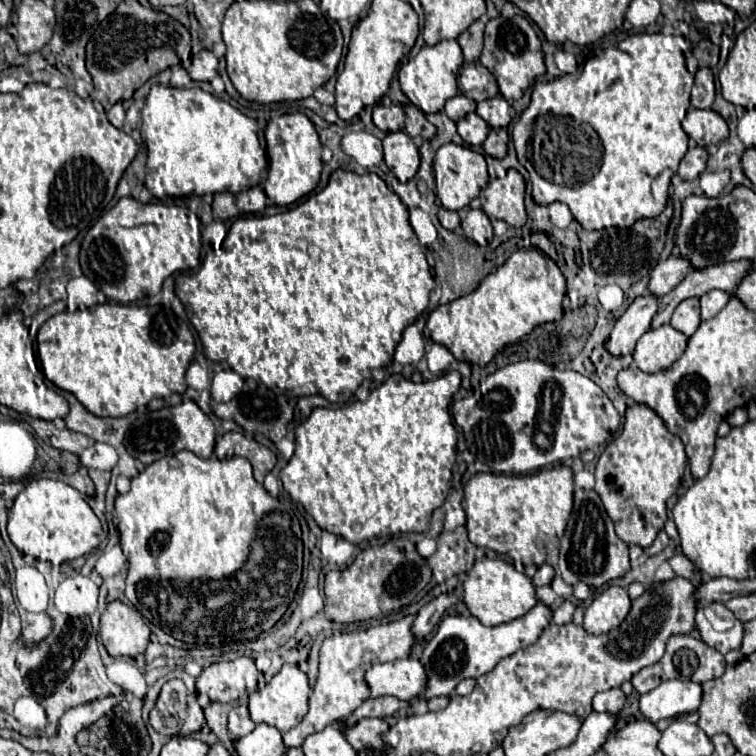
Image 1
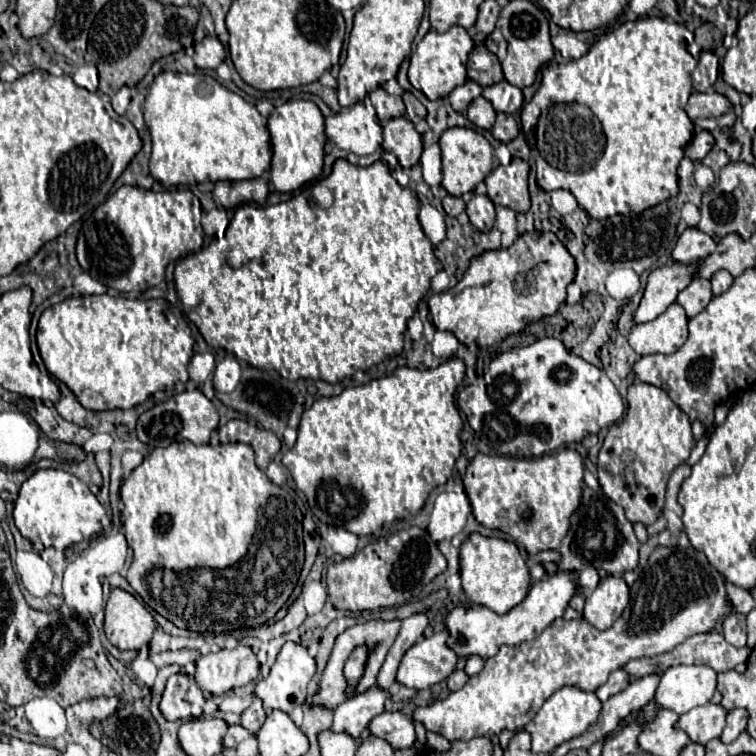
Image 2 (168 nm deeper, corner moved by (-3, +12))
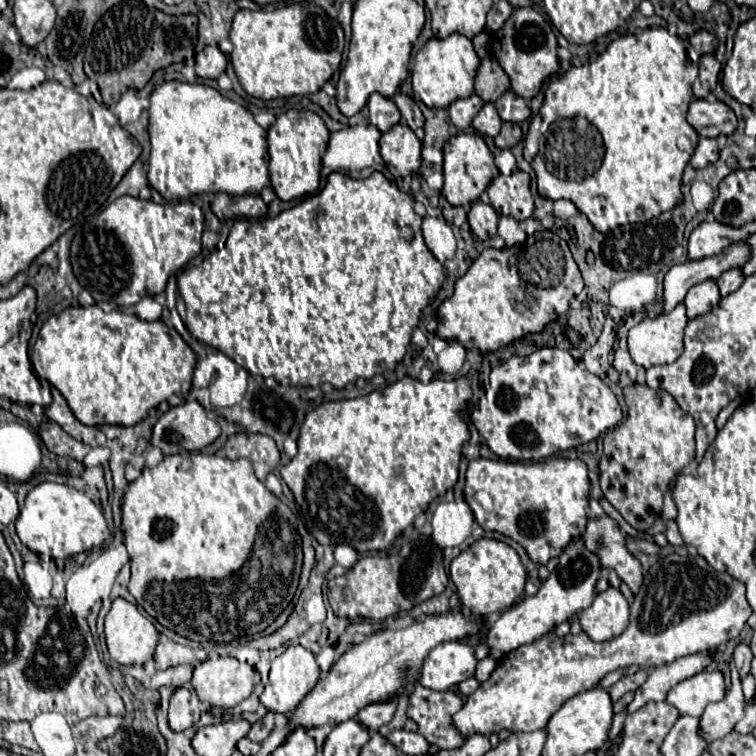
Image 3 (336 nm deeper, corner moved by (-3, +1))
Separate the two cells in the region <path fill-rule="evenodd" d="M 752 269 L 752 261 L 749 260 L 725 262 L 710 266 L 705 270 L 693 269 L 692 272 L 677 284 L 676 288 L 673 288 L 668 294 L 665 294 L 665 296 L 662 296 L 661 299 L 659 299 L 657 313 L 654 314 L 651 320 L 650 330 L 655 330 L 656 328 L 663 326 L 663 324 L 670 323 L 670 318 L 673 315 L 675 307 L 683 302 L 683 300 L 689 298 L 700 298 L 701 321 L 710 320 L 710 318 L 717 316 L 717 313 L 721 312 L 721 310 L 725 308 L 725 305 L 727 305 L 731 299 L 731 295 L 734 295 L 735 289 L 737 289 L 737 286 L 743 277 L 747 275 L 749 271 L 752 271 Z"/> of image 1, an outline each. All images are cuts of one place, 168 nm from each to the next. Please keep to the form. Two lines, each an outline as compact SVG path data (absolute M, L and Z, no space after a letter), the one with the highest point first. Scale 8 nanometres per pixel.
M749 260L725 262L710 266L705 270L693 269L677 284L676 288L673 288L668 294L659 299L657 313L654 314L651 320L650 330L655 330L663 324L670 323L675 307L683 300L694 297L700 298L713 289L734 295L738 284L752 269L752 261Z
M709 290L707 294L700 297L700 319L710 320L721 312L731 299L731 295L721 290Z

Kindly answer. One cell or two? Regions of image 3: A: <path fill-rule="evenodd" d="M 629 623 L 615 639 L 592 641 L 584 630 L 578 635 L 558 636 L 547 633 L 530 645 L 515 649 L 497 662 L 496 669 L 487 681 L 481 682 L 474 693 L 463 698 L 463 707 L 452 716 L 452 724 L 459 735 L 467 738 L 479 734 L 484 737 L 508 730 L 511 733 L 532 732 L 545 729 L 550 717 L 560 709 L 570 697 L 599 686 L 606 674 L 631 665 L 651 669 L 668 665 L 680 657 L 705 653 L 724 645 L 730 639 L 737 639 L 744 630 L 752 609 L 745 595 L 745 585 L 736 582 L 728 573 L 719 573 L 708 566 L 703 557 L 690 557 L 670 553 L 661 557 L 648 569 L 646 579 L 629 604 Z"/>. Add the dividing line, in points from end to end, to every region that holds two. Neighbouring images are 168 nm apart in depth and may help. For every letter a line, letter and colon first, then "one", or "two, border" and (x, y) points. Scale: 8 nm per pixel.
A: one

